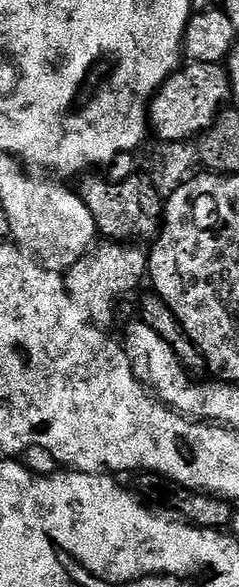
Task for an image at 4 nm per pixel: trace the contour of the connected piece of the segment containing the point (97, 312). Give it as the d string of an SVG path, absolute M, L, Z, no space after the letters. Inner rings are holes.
M133 244L105 245L109 246L103 247L97 255L94 253L90 258L79 259L64 275L65 289L69 291L69 295L85 307L92 321L97 324L105 324L112 316L117 298L131 293L141 281L146 281L149 269L149 259L144 249L136 250L136 245Z

